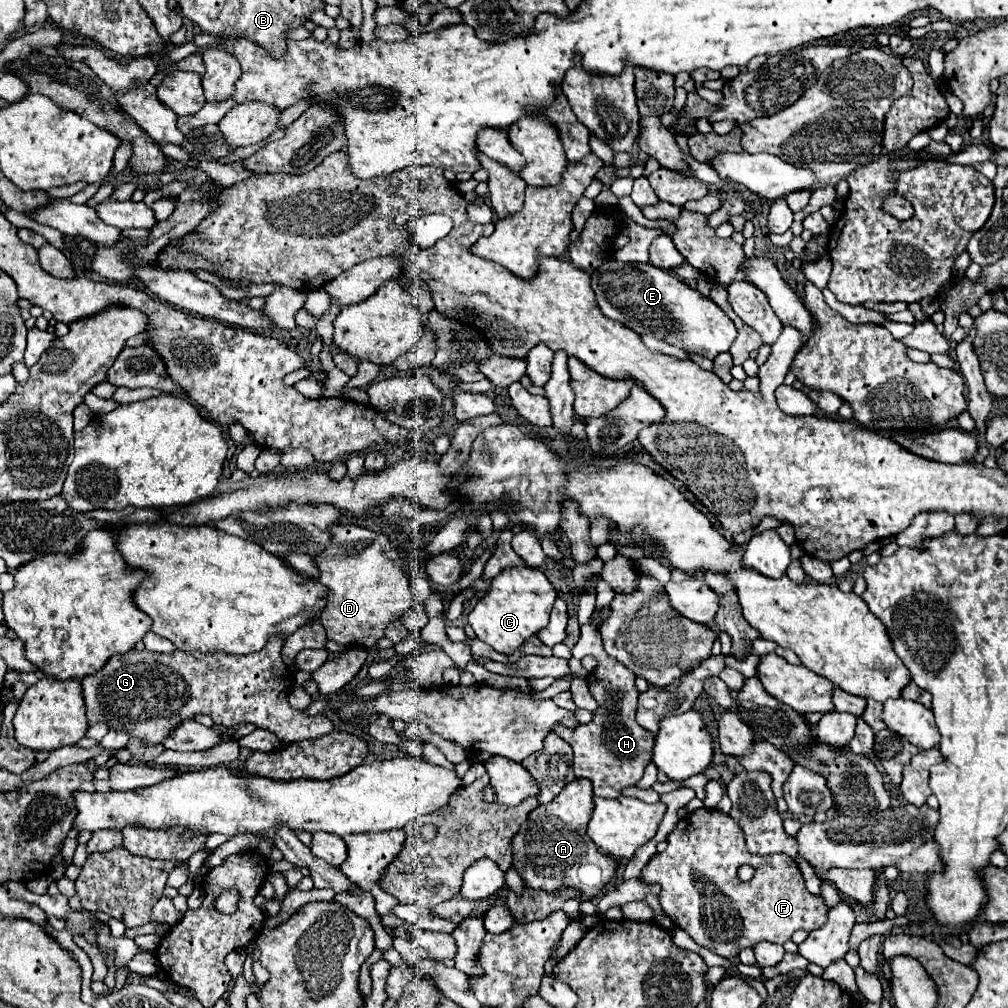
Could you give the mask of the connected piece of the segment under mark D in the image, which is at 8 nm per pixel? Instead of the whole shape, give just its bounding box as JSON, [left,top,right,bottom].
[313,525,411,647]

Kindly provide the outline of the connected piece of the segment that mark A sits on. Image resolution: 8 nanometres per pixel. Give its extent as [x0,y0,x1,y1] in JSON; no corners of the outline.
[513,779,617,901]

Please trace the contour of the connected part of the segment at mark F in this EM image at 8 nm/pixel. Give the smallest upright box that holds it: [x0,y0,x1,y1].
[639,809,827,959]

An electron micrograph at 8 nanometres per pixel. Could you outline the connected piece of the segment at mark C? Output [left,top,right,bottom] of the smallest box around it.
[469,569,557,655]

